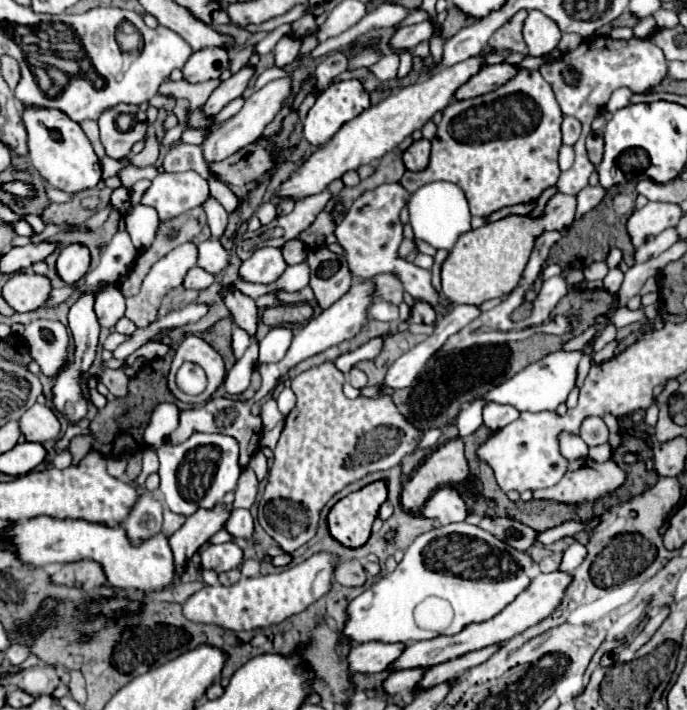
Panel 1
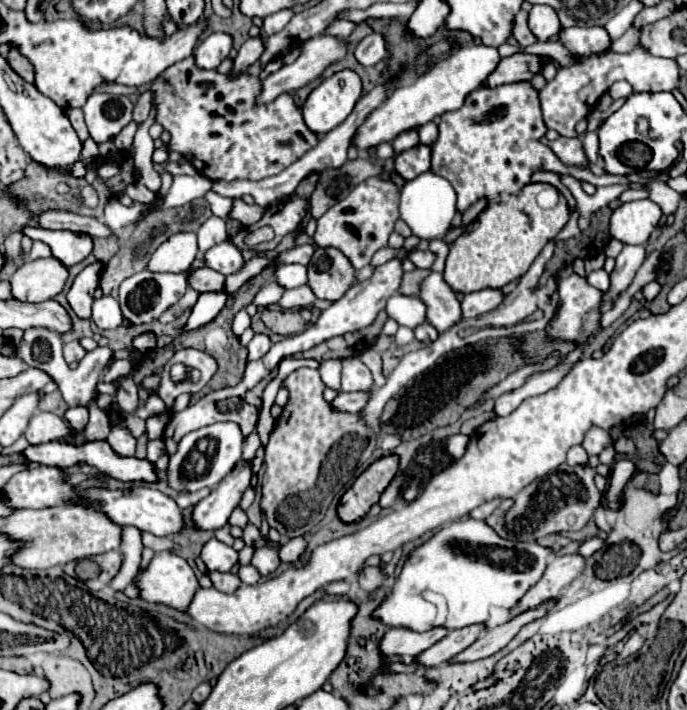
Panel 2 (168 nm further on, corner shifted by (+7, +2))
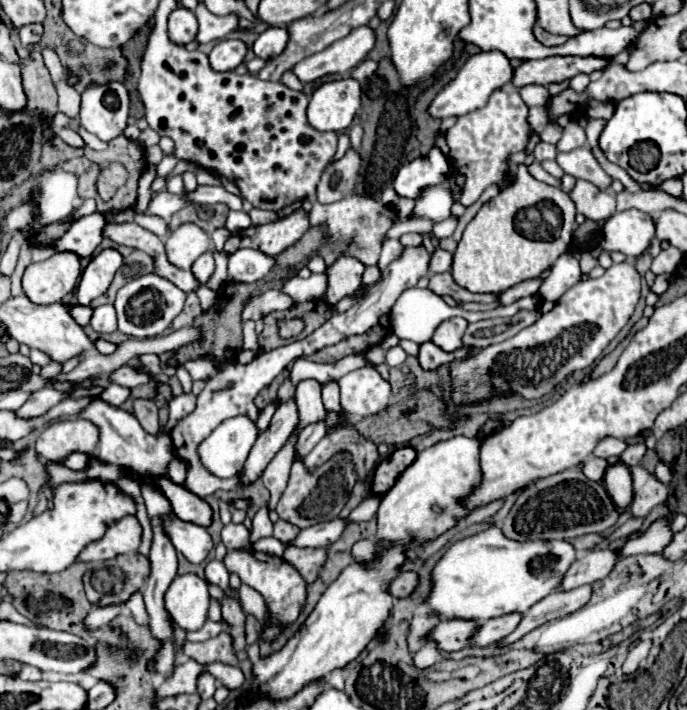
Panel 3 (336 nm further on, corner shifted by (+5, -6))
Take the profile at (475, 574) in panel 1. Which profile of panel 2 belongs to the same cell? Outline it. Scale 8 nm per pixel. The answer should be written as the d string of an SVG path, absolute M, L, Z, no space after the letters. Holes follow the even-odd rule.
M456 520L412 550L392 590L372 612L372 618L380 620L388 628L410 628L414 632L426 632L436 627L450 631L472 624L484 624L494 608L512 608L524 596L524 592L540 580L550 558L552 550L540 546L538 542L504 540L490 526L486 526L484 520Z

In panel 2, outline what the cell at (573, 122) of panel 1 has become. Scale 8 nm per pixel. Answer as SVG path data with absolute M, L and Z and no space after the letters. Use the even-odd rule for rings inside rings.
M560 136L558 140L554 142L548 141L545 137L541 138L541 142L547 144L554 150L554 154L568 166L588 166L588 160L584 156L584 150L582 150L582 140L580 138L566 138L566 136Z

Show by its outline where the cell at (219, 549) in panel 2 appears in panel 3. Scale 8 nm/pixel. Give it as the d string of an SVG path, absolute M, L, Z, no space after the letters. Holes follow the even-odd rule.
M220 560L208 562L206 564L206 570L204 570L204 576L206 576L206 582L208 584L220 586L224 592L228 590L228 570L226 570L224 562L220 562Z

